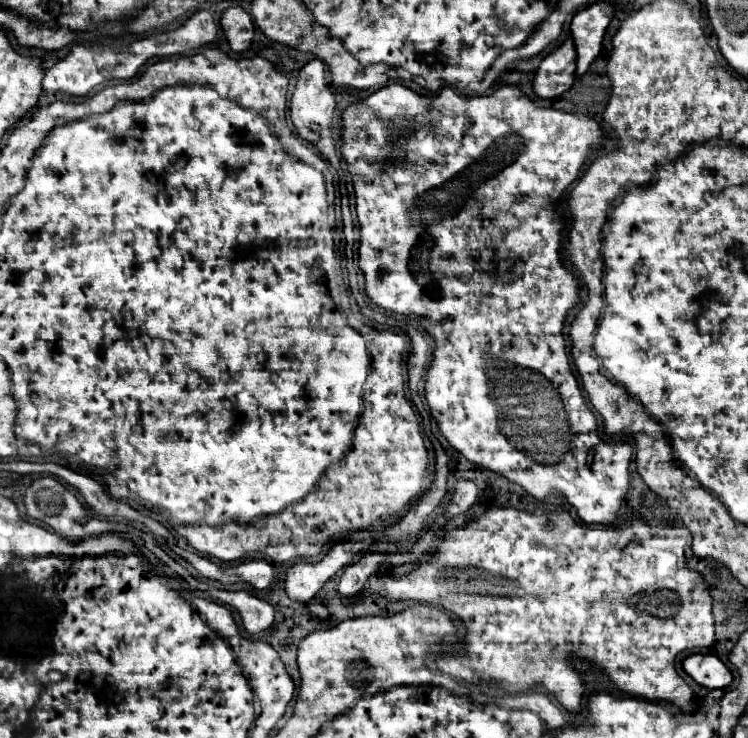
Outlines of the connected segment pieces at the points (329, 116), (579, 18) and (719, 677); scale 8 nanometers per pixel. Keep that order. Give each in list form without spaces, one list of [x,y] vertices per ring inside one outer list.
[[[310,60],[298,74],[298,82],[296,82],[296,88],[292,94],[292,102],[290,102],[290,120],[292,120],[298,136],[304,138],[306,142],[310,142],[312,146],[316,146],[328,162],[340,162],[336,158],[336,146],[334,146],[334,138],[332,138],[334,108],[336,108],[334,96],[328,90],[326,80],[324,80],[324,64],[322,64],[322,60]]]
[[[596,2],[574,16],[570,30],[578,50],[576,76],[582,76],[592,64],[592,60],[600,54],[606,28],[614,18],[614,10],[616,8],[612,2]]]
[[[694,654],[684,660],[684,670],[700,686],[706,688],[726,688],[732,682],[732,672],[728,666],[712,654]]]

